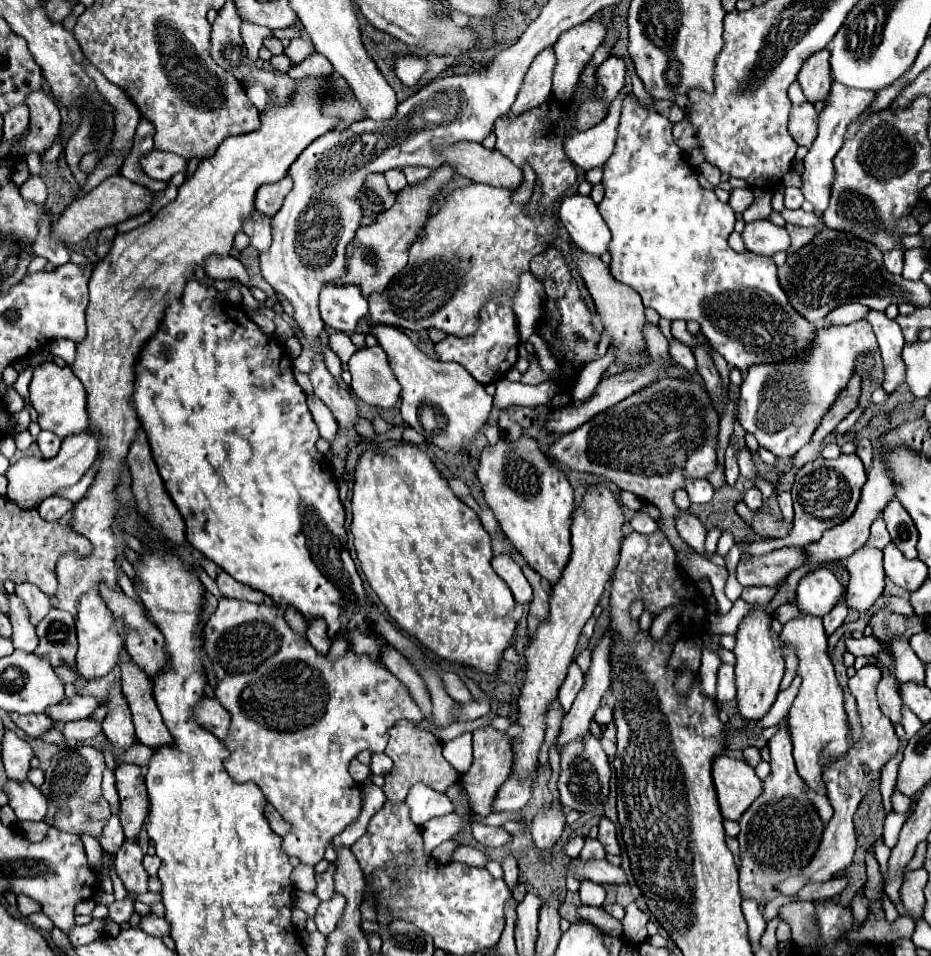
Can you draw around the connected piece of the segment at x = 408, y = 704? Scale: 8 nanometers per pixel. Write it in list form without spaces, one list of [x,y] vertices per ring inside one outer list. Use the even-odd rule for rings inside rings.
[[[222,597],[206,621],[204,639],[206,655],[214,663],[218,679],[216,697],[232,715],[232,735],[224,741],[232,755],[224,761],[224,767],[234,781],[256,783],[268,803],[292,823],[294,829],[282,843],[284,851],[296,855],[302,863],[316,865],[322,861],[332,837],[342,833],[360,813],[360,785],[350,777],[348,763],[360,751],[384,751],[388,729],[396,721],[422,721],[424,717],[408,695],[408,689],[384,663],[356,657],[350,649],[342,659],[330,663],[288,627],[284,609],[276,605],[254,605]]]

